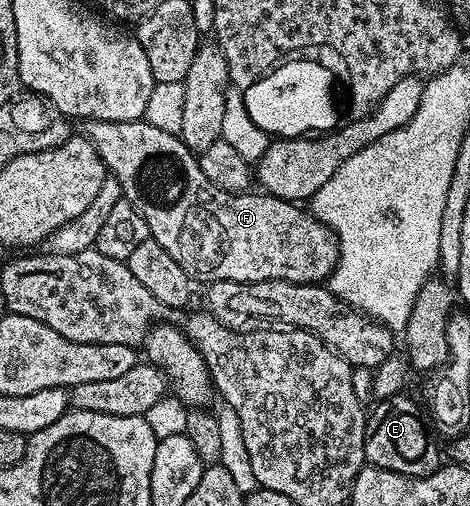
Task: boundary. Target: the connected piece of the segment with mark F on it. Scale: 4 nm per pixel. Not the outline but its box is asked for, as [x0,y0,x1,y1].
[80,119,337,285]

